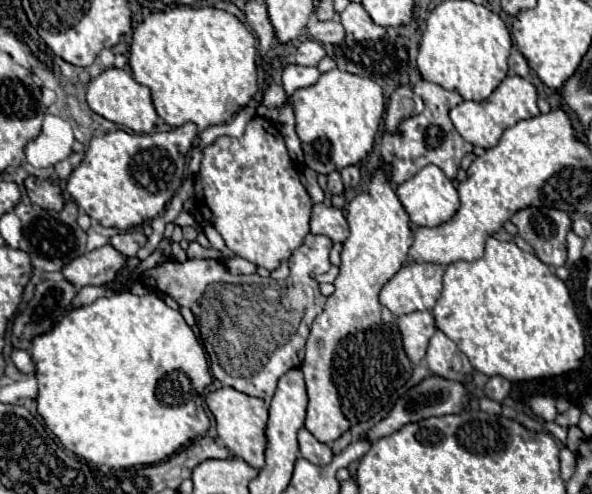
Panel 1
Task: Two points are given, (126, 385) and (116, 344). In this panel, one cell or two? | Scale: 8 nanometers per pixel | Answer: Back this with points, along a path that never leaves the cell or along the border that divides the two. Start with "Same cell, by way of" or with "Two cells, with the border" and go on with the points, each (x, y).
Same cell, by way of (115, 365)

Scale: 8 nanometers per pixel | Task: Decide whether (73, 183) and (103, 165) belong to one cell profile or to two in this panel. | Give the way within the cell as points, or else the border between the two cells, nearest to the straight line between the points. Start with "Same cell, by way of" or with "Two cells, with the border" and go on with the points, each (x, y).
Same cell, by way of (88, 184), (111, 180)

